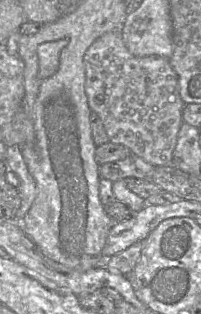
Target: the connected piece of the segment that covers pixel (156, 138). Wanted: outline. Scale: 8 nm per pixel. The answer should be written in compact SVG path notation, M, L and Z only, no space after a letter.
M115 30L105 33L88 48L84 55L84 68L89 107L101 119L109 141L126 146L132 154L155 167L172 164L185 103L180 97L178 76L169 58L133 56L124 44L121 30Z

